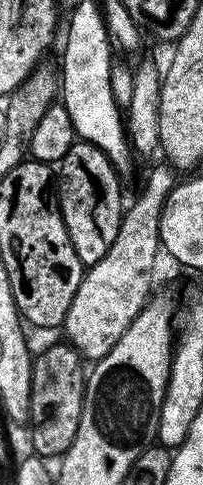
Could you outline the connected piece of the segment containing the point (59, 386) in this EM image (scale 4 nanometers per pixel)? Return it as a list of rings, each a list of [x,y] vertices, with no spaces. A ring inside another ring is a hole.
[[[62,344],[53,346],[48,353],[45,353],[51,367],[47,371],[43,387],[37,391],[37,397],[31,397],[31,401],[41,401],[39,413],[47,417],[47,421],[43,419],[37,425],[37,429],[29,429],[31,448],[43,459],[50,459],[49,457],[55,459],[66,452],[73,443],[74,436],[77,435],[78,421],[82,415],[85,388],[84,362],[70,344]]]

